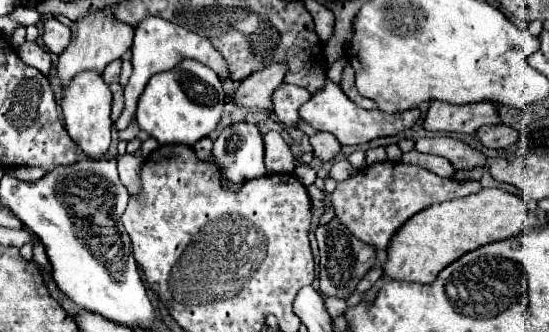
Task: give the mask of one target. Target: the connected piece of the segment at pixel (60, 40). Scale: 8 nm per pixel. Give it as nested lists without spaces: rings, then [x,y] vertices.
[[[51,17],[49,21],[45,21],[45,27],[43,27],[43,43],[51,53],[59,55],[71,43],[71,29],[59,23],[55,17]]]

